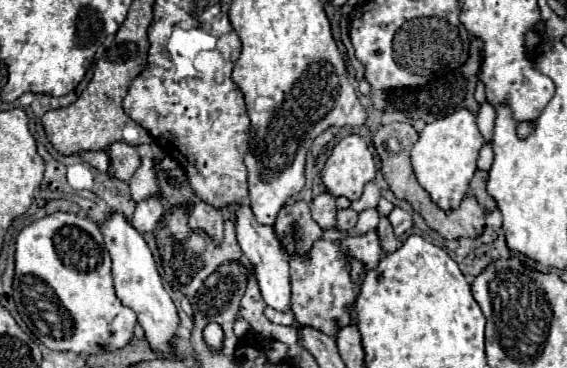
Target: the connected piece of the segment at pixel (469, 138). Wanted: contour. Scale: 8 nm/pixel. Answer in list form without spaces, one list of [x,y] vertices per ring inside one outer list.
[[[456,110],[438,122],[426,124],[420,134],[420,140],[412,148],[412,166],[420,186],[430,194],[430,198],[442,208],[458,208],[460,200],[466,196],[468,184],[476,172],[478,152],[484,144],[484,136],[478,130],[476,114],[470,110]]]

